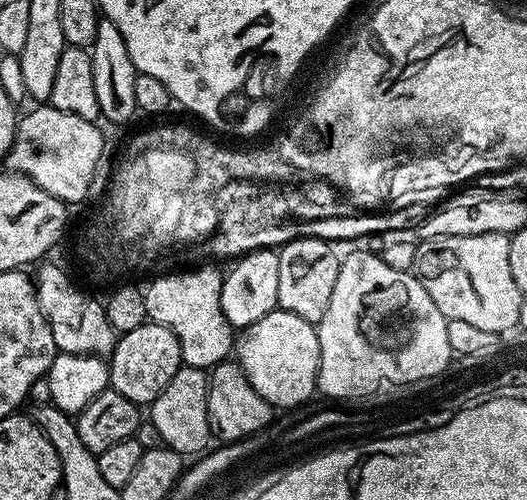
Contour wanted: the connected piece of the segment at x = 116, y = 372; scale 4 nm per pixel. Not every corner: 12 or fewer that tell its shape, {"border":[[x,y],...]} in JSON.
{"border":[[164,323],[118,336],[110,390],[150,405],[184,366]]}

